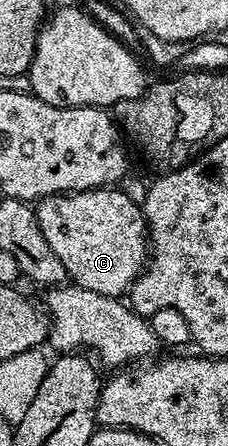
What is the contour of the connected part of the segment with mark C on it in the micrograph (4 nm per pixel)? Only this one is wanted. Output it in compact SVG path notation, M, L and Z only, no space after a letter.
M86 188L74 194L44 196L38 201L35 216L49 242L49 250L61 258L68 277L76 285L119 298L145 267L149 256L149 233L137 200L115 191L119 190Z

